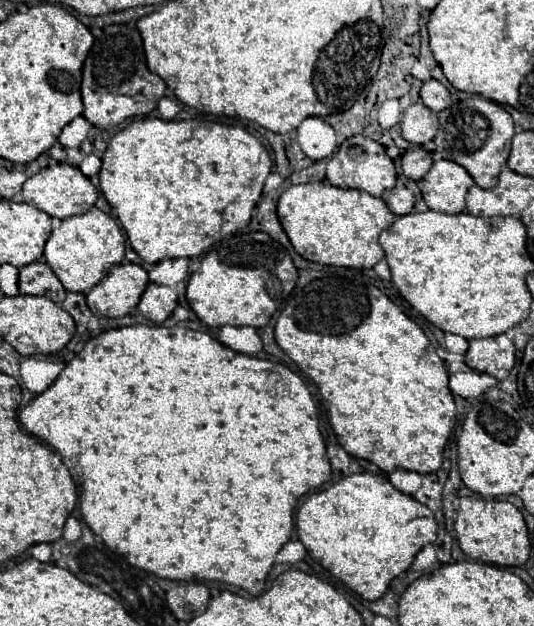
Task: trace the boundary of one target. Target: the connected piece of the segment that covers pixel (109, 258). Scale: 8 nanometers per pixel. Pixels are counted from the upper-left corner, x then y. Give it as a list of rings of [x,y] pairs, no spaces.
[[[96,206],[65,219],[52,220],[51,237],[45,243],[43,255],[67,291],[87,293],[105,277],[109,267],[124,261],[125,239],[117,221]]]

